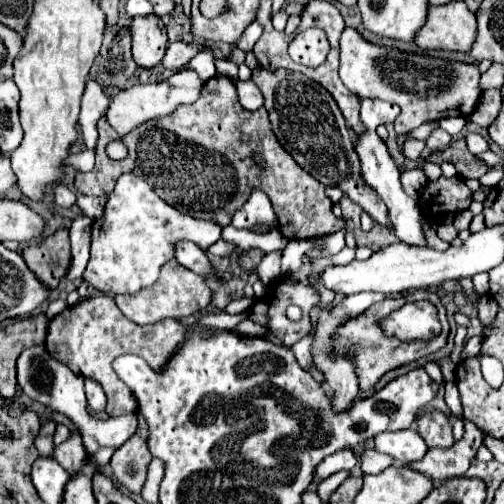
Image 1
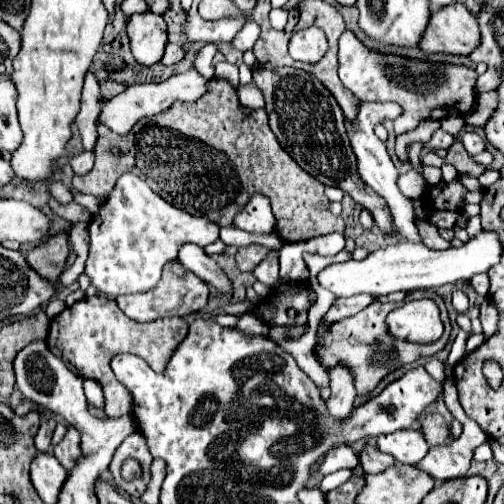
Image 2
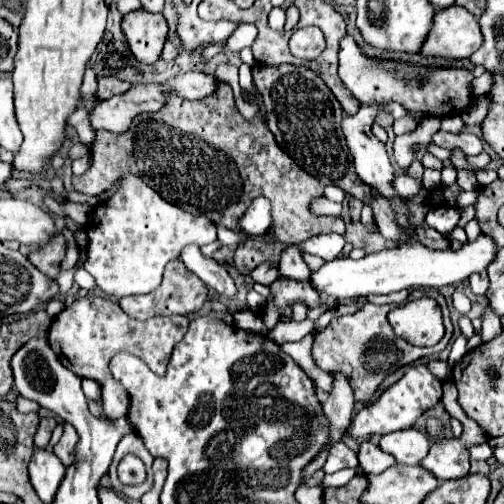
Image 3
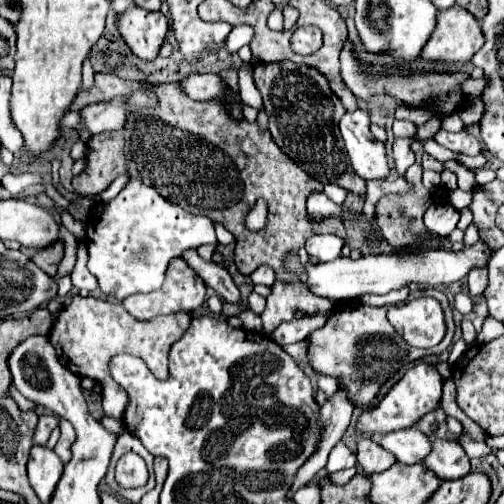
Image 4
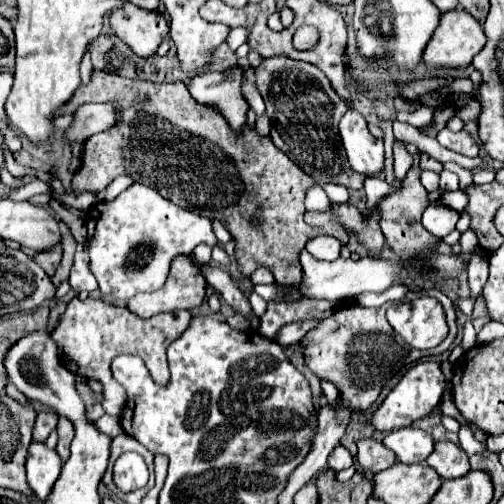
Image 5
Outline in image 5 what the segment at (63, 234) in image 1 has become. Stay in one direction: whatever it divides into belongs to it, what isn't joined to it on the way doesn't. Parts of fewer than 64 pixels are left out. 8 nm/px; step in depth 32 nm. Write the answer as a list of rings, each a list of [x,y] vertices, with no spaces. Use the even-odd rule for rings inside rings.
[[[56,244],[56,248],[52,248],[52,250],[38,252],[38,254],[34,256],[34,260],[36,260],[36,264],[38,264],[48,276],[54,276],[56,268],[58,268],[58,264],[60,264],[60,260],[62,260],[62,248],[60,248],[60,244]]]

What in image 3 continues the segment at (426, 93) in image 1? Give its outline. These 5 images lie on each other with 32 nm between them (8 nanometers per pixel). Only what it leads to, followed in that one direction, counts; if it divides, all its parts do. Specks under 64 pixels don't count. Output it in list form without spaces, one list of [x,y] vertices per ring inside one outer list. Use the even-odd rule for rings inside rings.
[[[346,34],[340,40],[338,58],[340,58],[340,68],[338,68],[340,80],[362,104],[368,104],[368,100],[392,100],[406,108],[406,116],[394,122],[396,136],[412,132],[418,126],[418,120],[414,120],[416,116],[460,114],[472,102],[470,82],[474,80],[474,74],[464,68],[418,66],[418,64],[406,64],[398,60],[370,58],[362,52],[362,48],[356,44],[356,40],[350,34]]]

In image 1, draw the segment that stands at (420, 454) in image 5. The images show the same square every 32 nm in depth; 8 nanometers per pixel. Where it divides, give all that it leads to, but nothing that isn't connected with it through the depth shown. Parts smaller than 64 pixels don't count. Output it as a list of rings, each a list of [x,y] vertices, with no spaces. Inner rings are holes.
[[[408,428],[408,430],[398,430],[398,432],[378,434],[378,436],[374,438],[374,444],[376,444],[376,450],[378,450],[378,452],[390,454],[392,458],[400,460],[402,464],[420,460],[420,458],[428,452],[426,442],[424,442],[424,440],[420,438],[420,434],[418,434],[416,430],[412,430],[412,428]]]

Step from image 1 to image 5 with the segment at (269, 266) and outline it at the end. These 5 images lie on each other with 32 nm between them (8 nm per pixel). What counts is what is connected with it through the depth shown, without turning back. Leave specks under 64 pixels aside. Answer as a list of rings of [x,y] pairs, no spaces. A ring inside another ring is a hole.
[[[258,268],[252,276],[250,276],[252,284],[274,284],[274,276],[272,276],[272,270],[270,268]]]

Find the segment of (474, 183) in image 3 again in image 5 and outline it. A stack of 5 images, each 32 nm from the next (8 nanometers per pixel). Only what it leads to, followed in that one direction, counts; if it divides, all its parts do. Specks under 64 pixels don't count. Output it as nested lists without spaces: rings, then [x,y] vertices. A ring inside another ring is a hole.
[[[446,163],[444,168],[447,168],[460,177],[460,189],[465,190],[468,186],[473,184],[473,173],[470,170],[464,169],[455,163]]]

